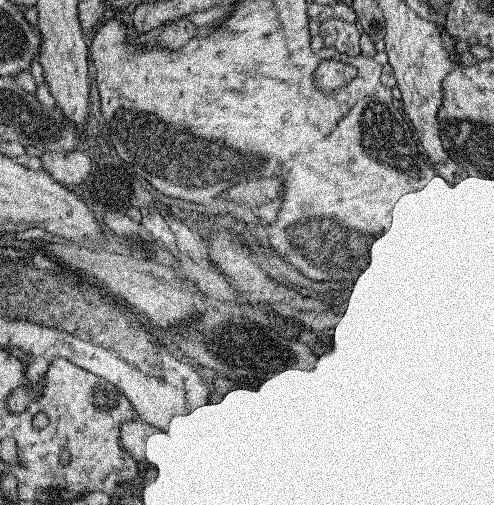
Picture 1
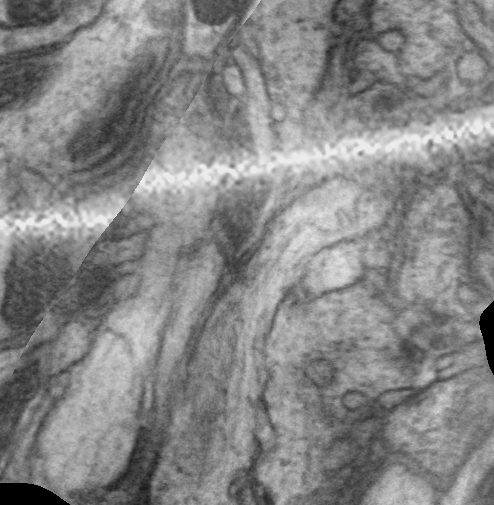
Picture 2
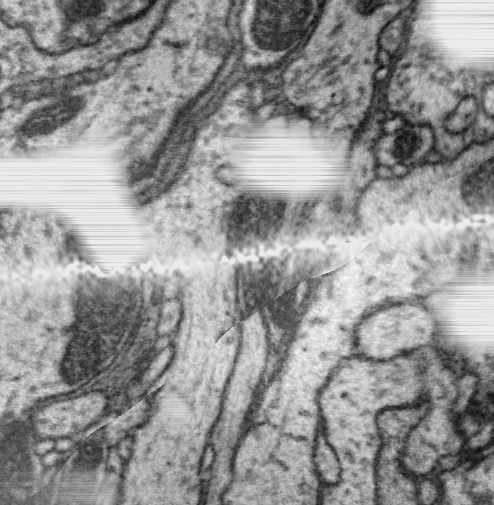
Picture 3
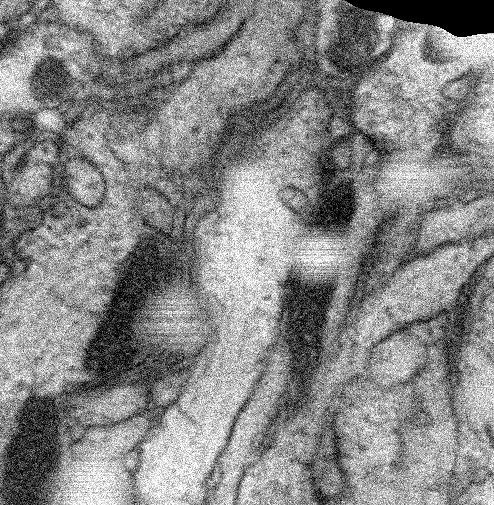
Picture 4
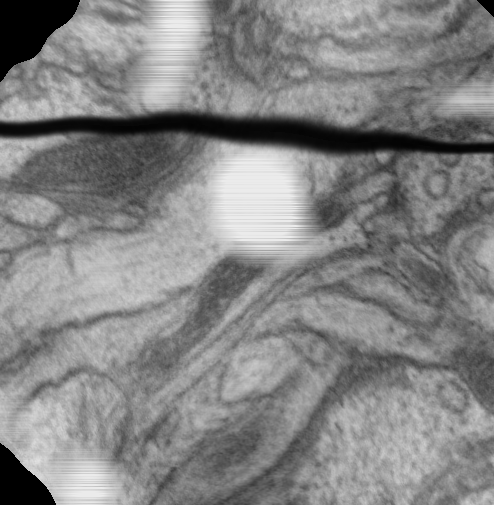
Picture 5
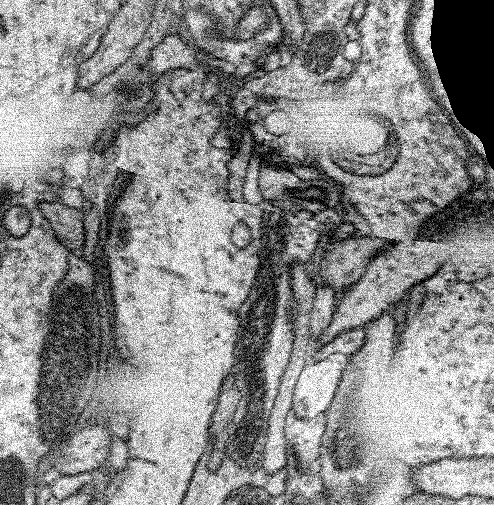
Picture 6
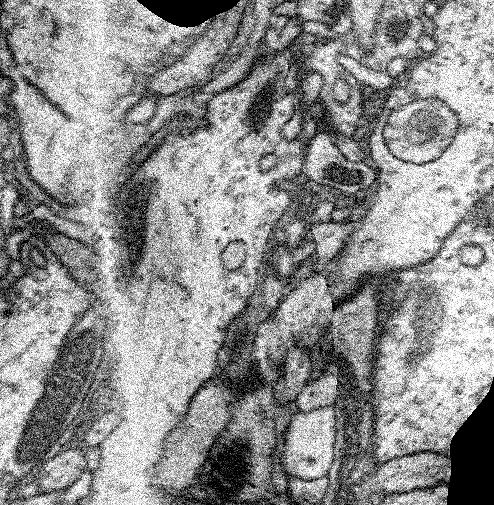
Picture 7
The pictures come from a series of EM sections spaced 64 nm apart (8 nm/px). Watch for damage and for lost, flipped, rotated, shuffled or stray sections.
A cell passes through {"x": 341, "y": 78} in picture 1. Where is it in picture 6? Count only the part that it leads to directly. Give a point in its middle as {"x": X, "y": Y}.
{"x": 16, "y": 220}

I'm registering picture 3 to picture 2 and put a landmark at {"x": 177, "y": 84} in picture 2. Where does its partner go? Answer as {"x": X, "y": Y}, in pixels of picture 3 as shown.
{"x": 234, "y": 108}

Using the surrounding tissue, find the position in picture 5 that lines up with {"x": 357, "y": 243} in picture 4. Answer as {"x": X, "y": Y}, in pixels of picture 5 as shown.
{"x": 317, "y": 246}

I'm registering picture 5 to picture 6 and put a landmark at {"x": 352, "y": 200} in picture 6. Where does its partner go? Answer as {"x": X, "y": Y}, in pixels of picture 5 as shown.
{"x": 443, "y": 298}

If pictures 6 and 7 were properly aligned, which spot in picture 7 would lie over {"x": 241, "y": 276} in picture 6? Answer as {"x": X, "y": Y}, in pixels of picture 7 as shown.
{"x": 227, "y": 295}

